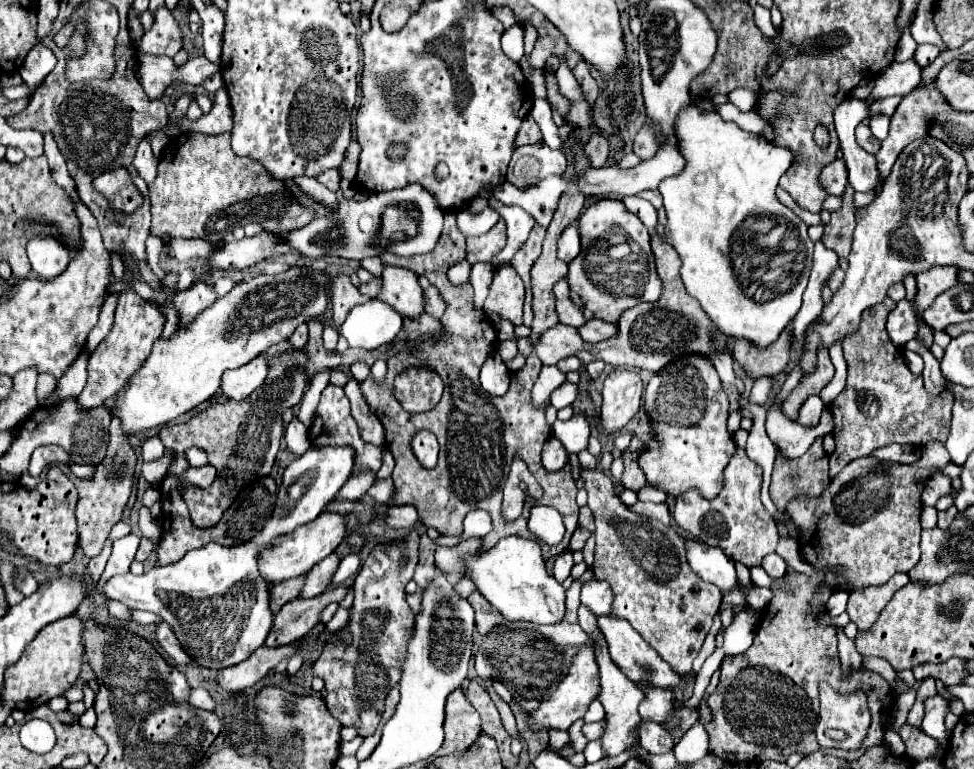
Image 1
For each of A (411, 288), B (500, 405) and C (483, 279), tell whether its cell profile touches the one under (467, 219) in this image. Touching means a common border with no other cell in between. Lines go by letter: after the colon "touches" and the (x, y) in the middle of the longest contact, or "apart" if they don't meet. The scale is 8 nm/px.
A: apart
B: touches (457, 227)
C: apart

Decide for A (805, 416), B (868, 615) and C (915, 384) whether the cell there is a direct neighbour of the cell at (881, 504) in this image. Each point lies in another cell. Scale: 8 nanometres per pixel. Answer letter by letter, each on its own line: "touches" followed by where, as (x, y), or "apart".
A: apart
B: touches (887, 581)
C: touches (849, 463)

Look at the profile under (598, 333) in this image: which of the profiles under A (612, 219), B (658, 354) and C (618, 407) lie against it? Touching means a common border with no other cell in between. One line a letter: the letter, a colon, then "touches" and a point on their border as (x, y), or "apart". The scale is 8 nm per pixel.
A: touches (605, 320)
B: touches (599, 341)
C: apart

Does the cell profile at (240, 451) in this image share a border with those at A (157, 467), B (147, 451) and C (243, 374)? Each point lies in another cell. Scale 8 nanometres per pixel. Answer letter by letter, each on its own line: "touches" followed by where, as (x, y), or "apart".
A: touches (170, 460)
B: touches (161, 442)
C: touches (252, 390)

